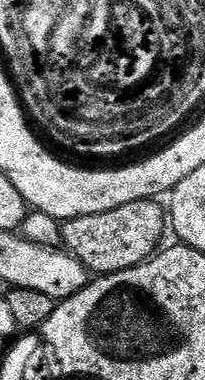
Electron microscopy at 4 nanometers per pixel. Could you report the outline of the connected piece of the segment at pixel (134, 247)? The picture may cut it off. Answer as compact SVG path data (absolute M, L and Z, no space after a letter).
M156 198L140 199L139 201L131 201L131 205L119 205L119 209L111 209L107 213L79 215L75 219L70 219L63 231L63 243L64 241L66 243L64 246L70 255L76 256L81 264L98 276L138 267L140 263L145 263L153 258L155 252L162 246L161 238L165 235L165 227L167 231L166 208L162 204L160 207L157 202Z

